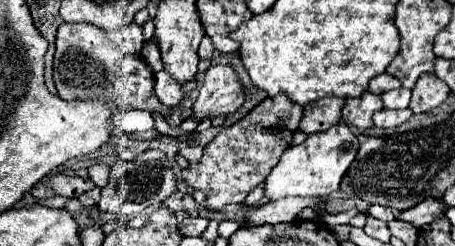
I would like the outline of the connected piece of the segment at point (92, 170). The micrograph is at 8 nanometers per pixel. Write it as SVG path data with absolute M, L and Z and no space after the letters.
M91 165L89 167L89 177L97 187L105 187L109 181L109 167L103 165Z

